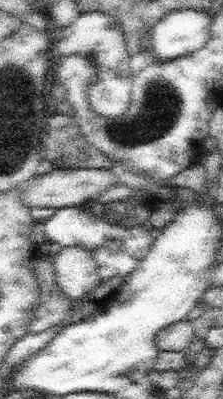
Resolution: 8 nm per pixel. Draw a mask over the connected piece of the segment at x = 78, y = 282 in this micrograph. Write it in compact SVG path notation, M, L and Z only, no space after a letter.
M79 246L63 247L55 257L57 285L71 299L82 299L100 285L93 252Z

